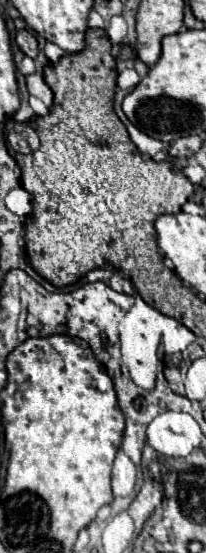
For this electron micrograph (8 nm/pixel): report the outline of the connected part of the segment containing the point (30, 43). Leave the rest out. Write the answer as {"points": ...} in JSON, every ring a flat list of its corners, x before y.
{"points":[[18,30,16,34,16,44,20,46,20,50,30,56,30,58,36,58,38,54,38,42,34,38,34,34,30,30]]}

